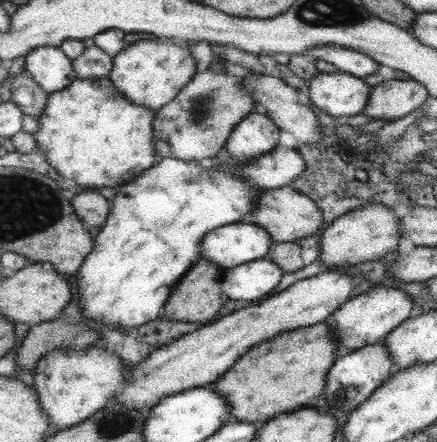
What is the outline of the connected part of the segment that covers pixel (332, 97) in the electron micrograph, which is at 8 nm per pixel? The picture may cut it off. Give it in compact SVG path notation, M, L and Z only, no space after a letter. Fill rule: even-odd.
M316 72L309 80L309 100L321 112L333 118L355 116L366 108L370 90L364 80L354 75Z

